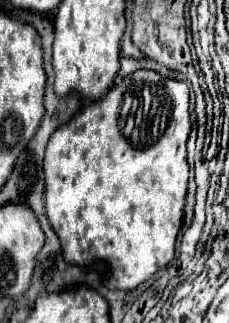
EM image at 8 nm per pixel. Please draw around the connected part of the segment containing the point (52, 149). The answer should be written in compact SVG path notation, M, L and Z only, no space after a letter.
M134 71L132 75L122 77L114 87L98 101L86 103L66 125L58 127L46 147L44 157L44 197L46 197L46 217L52 223L52 229L58 233L58 239L62 243L62 253L66 261L76 265L90 265L96 259L104 259L112 267L112 275L106 281L112 289L136 289L144 281L152 279L162 267L166 267L174 259L174 243L178 229L182 225L182 213L184 213L184 201L186 201L186 187L188 187L188 161L186 161L186 143L190 137L192 125L190 125L190 111L188 111L188 85L176 79L162 77L156 71Z

